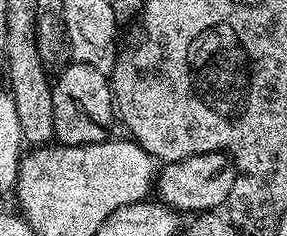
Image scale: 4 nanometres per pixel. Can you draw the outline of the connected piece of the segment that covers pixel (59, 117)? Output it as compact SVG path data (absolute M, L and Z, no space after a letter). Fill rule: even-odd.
M74 61L68 62L59 73L54 76L51 89L54 138L64 147L108 142L111 122L117 119L108 76L93 69L93 65Z

